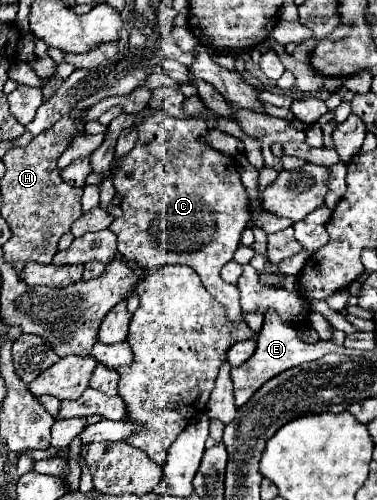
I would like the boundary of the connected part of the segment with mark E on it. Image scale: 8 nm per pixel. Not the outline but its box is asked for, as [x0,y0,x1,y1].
[230,310,354,406]

